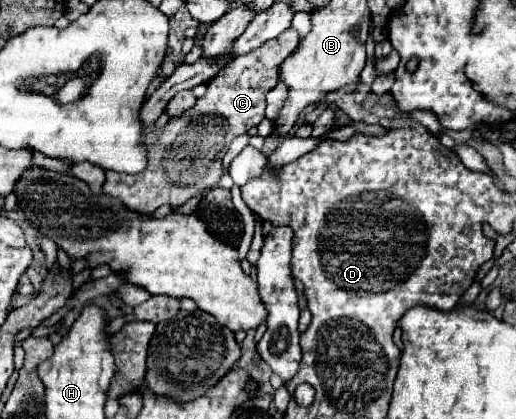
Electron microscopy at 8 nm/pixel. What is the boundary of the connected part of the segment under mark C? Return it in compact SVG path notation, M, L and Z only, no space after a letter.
M286 29L280 33L280 37L264 43L260 49L254 49L252 53L242 53L236 57L228 67L224 67L212 81L208 81L208 91L204 97L196 101L188 113L182 117L176 117L166 123L160 139L156 131L148 133L148 167L138 173L138 175L128 175L128 173L118 173L118 171L106 171L106 181L102 185L102 191L118 197L130 207L132 211L138 213L154 213L160 205L184 205L190 197L194 197L202 189L210 189L218 185L222 177L222 157L228 151L228 145L232 143L234 137L248 133L250 127L256 127L264 119L264 109L266 109L266 93L272 91L278 85L278 73L276 65L280 65L300 43L300 35L296 29Z

